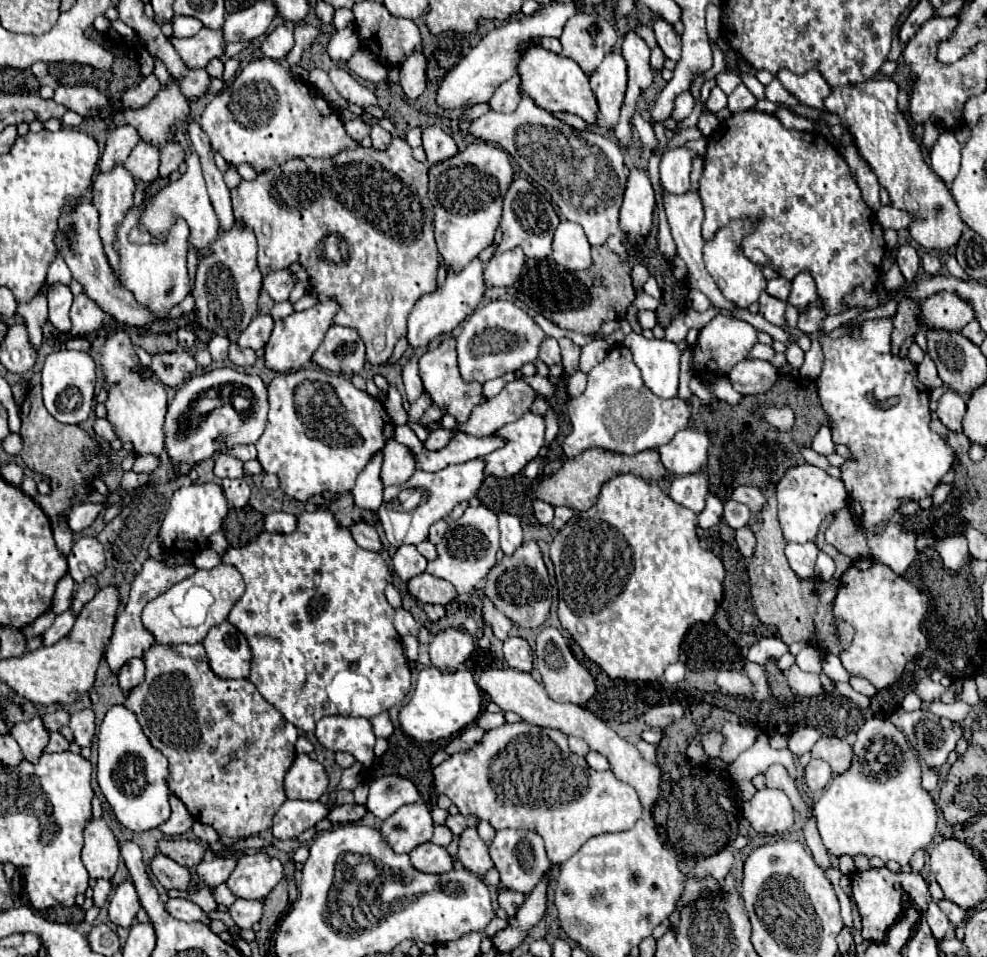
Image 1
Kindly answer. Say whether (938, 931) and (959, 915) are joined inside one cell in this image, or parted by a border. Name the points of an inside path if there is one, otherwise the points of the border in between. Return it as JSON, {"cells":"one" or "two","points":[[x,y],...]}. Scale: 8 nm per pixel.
{"cells":"two","points":[[936,900],[937,905],[941,908],[941,911],[945,913],[945,915],[949,918],[949,921],[952,923],[952,926],[954,927]]}

